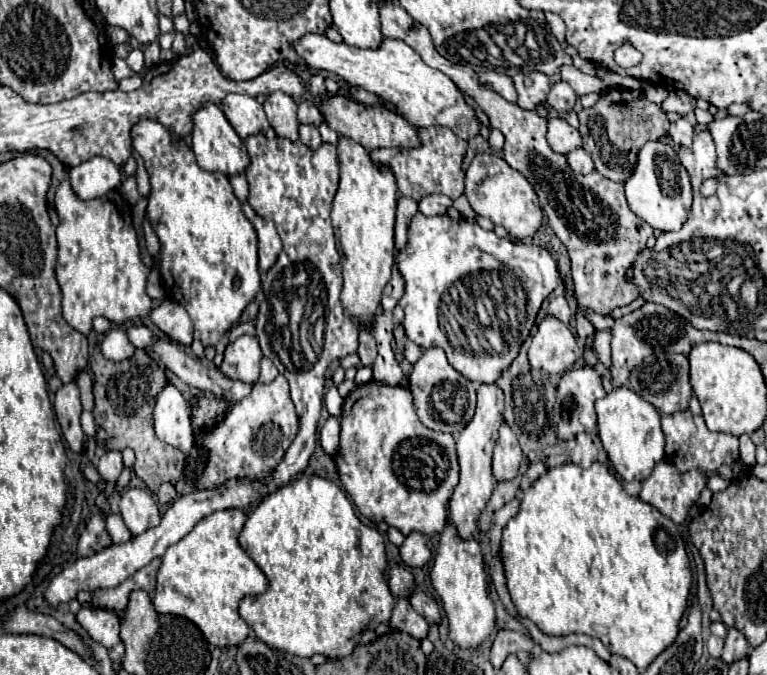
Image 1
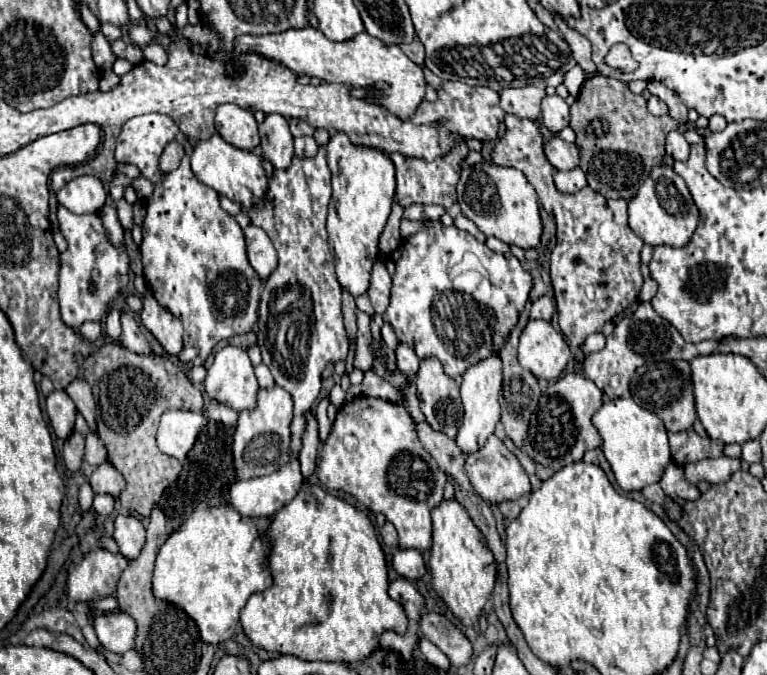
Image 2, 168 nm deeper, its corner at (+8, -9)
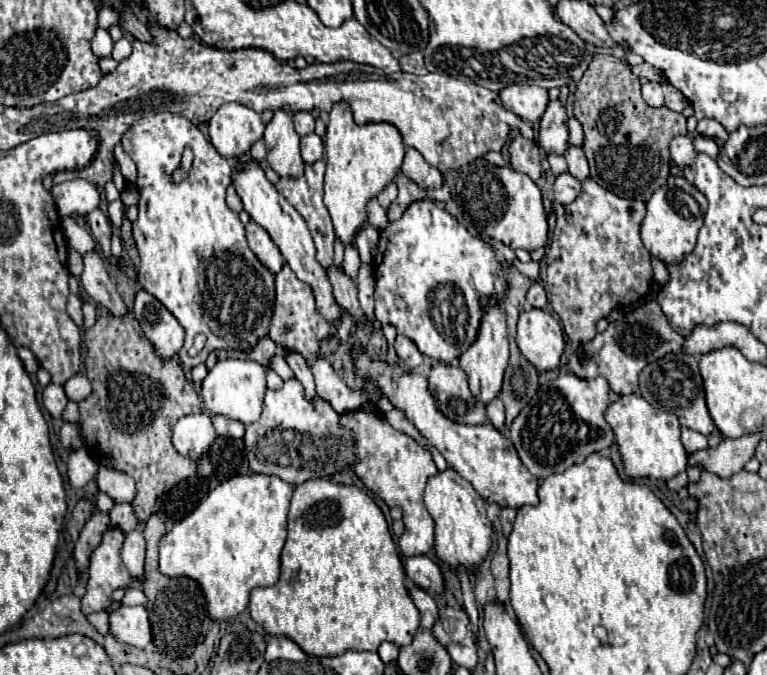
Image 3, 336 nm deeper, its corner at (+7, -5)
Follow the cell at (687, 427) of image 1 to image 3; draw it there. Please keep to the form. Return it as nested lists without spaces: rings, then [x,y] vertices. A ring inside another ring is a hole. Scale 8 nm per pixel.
[[[688,427],[682,429],[682,443],[684,443],[688,453],[694,453],[694,451],[700,451],[700,449],[708,447],[706,436],[694,431],[694,429],[688,429]]]

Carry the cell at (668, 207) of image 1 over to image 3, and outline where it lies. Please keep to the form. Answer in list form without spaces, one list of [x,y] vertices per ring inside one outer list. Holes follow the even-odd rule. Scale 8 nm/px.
[[[670,177],[664,187],[660,187],[650,201],[646,203],[646,217],[642,221],[642,241],[652,257],[660,259],[666,265],[680,263],[696,245],[700,227],[704,225],[708,201],[706,197],[690,185],[684,177]]]

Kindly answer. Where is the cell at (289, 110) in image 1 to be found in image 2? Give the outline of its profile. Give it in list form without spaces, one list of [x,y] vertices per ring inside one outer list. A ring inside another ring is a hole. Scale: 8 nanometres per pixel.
[[[271,113],[259,125],[261,147],[265,157],[273,163],[275,169],[289,167],[293,157],[293,135],[289,131],[289,123],[283,115]]]

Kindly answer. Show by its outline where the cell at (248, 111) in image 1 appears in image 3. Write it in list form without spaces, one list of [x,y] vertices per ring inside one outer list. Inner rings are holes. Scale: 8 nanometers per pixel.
[[[240,103],[222,105],[208,123],[210,143],[216,151],[226,157],[238,157],[264,135],[264,121],[260,115]]]

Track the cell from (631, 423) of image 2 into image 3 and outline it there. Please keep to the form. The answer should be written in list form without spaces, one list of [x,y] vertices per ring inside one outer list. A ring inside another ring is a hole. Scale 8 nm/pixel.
[[[622,395],[606,411],[606,421],[614,427],[616,443],[624,459],[624,471],[628,477],[656,477],[672,479],[688,469],[688,453],[680,441],[680,423],[674,413],[658,411],[642,395]]]

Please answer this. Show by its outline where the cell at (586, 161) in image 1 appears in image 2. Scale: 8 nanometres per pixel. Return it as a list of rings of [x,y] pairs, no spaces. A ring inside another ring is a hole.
[[[575,167],[575,169],[569,169],[569,171],[555,171],[555,187],[563,193],[573,193],[573,191],[579,191],[581,187],[587,185],[587,179],[585,179],[585,173]]]

